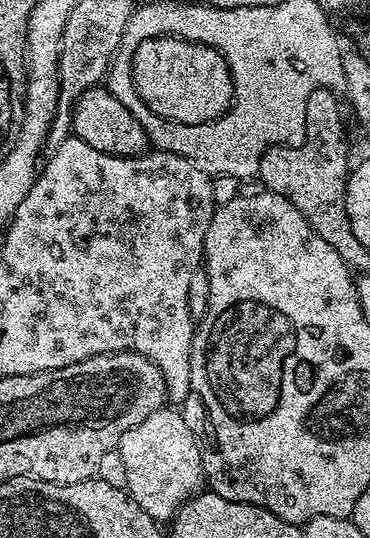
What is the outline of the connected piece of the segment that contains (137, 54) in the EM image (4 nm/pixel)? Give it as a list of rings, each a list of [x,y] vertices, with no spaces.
[[[156,37],[146,40],[134,52],[133,83],[137,93],[154,114],[172,119],[178,125],[203,125],[218,120],[233,104],[234,84],[227,61],[218,51],[194,41],[180,40],[177,37]]]

